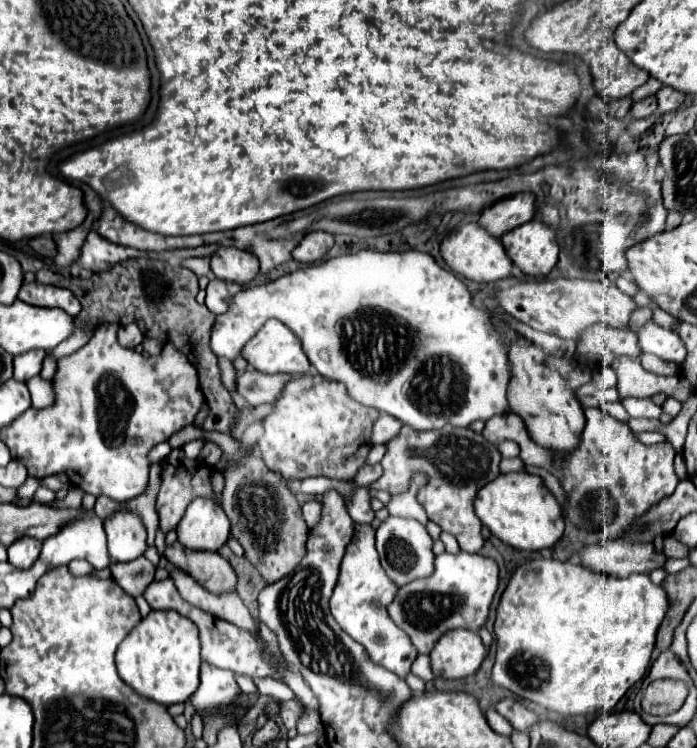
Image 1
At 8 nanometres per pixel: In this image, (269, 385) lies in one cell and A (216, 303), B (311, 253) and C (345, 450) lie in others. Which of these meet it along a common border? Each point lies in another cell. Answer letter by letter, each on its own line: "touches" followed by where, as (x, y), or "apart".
A: apart
B: apart
C: touches (280, 391)

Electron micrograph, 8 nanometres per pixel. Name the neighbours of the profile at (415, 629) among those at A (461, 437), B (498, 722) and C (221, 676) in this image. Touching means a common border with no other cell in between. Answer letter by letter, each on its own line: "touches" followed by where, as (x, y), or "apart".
A: touches (469, 552)
B: apart
C: apart

